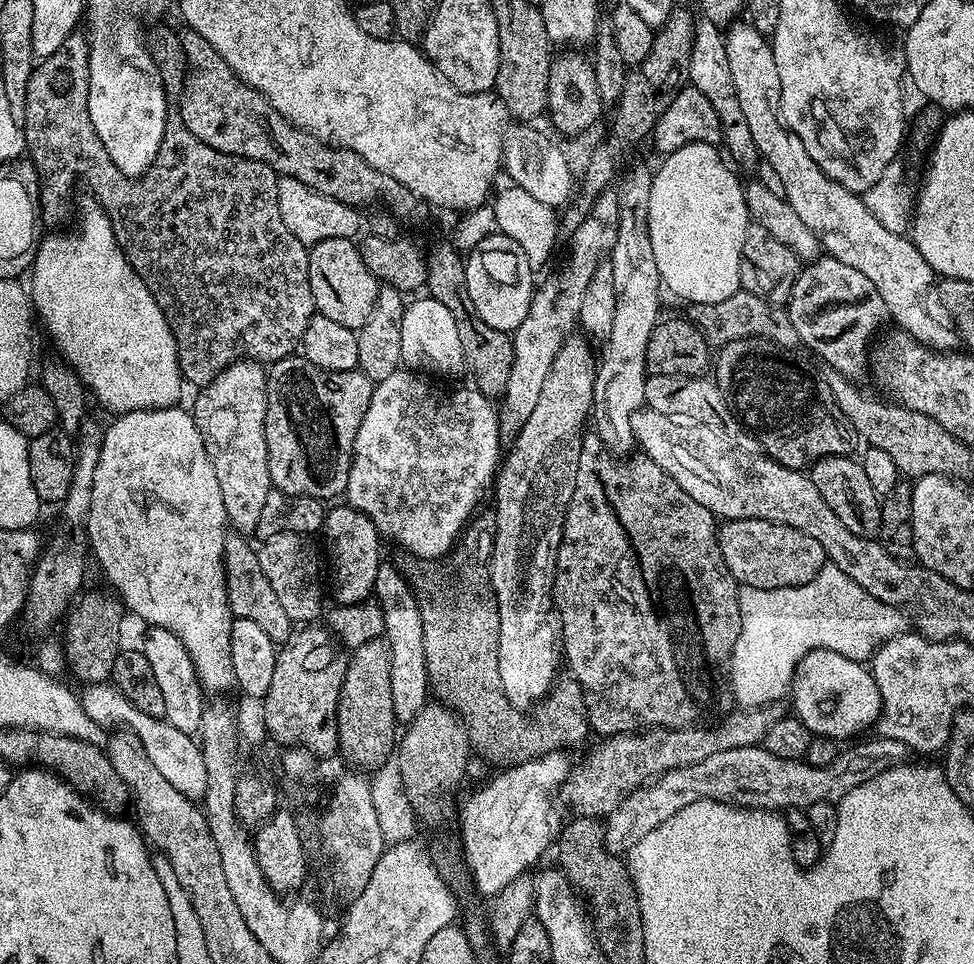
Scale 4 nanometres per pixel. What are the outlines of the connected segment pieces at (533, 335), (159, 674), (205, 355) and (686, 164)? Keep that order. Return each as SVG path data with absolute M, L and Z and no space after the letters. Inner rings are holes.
M609 190L599 196L586 222L574 230L570 241L572 249L568 252L564 269L533 291L526 318L522 318L516 331L511 333L510 382L506 382L502 389L504 405L498 408L501 437L515 438L538 403L538 394L542 394L542 385L546 382L546 374L550 374L550 366L554 366L554 358L568 337L573 335L575 328L572 327L577 327L586 286L590 286L590 278L594 278L594 270L598 270L606 254L611 253L614 238L618 238L619 210L619 195L615 191Z
M152 626L147 631L142 650L150 662L150 667L154 669L154 679L157 680L158 686L162 689L162 698L166 702L166 714L163 719L167 720L170 726L183 732L199 733L206 695L204 696L205 689L200 683L196 667L186 650L186 646L182 646L180 639L165 628Z
M73 34L70 38L66 38L66 42L62 42L62 46L58 46L58 50L54 50L52 56L43 57L37 63L36 69L32 71L30 86L26 86L26 118L22 121L22 127L27 144L27 155L40 176L39 219L45 222L51 218L52 212L59 210L60 203L64 200L64 184L60 181L60 175L63 172L73 172L74 175L81 176L92 187L93 194L100 199L97 200L99 207L103 208L104 213L110 218L118 246L126 254L126 258L132 269L138 274L138 278L142 278L142 282L146 282L150 294L154 294L154 298L176 339L181 377L187 383L189 380L194 386L193 389L199 390L210 382L214 382L214 378L218 378L218 374L222 374L222 370L226 370L230 364L236 363L238 358L247 357L247 359L257 361L265 366L271 366L277 360L293 355L301 347L306 326L312 321L316 312L316 303L310 290L310 274L308 273L309 249L302 242L298 242L298 238L294 238L294 234L290 234L290 230L286 230L286 222L282 222L282 218L278 214L278 174L273 171L269 164L263 164L260 160L251 160L245 156L222 154L218 150L206 146L206 142L194 138L194 134L190 134L190 130L186 130L182 118L176 114L171 117L168 127L164 129L160 149L154 162L148 167L148 171L137 180L123 176L114 166L112 159L106 154L106 150L94 130L94 122L90 122L88 41L80 34ZM271 248L272 280L264 280L261 284L244 284L244 267L247 266L248 260L254 259L256 252L268 252Z
M687 144L667 153L660 169L655 169L650 186L650 204L672 204L672 284L667 291L680 300L688 300L689 305L717 304L741 291L742 242L746 242L750 217L742 180L731 172L733 169L719 151L715 144Z

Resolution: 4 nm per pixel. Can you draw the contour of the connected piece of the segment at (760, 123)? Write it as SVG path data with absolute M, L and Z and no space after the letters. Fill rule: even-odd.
M736 22L727 29L724 46L726 58L729 59L730 64L730 78L734 78L734 90L738 94L738 103L742 105L742 115L750 126L754 146L759 150L761 157L768 160L770 166L774 166L774 170L778 170L784 187L783 197L790 202L790 206L794 206L794 214L798 214L798 218L802 218L802 222L806 222L806 226L814 230L814 234L820 240L821 249L827 255L838 258L838 262L846 262L846 266L854 266L854 270L862 270L862 274L866 274L866 278L874 282L878 294L882 294L885 313L896 319L895 327L899 331L909 332L916 340L937 350L955 349L958 344L956 329L945 323L939 315L936 317L932 313L933 305L930 303L930 297L934 292L933 270L918 254L911 239L907 235L890 234L890 230L886 230L882 222L878 222L878 218L870 214L870 210L857 193L847 192L843 186L835 184L814 162L814 158L810 158L806 146L802 146L799 138L780 119L778 115L780 110L778 66L774 66L771 43L758 30L754 30L751 24Z

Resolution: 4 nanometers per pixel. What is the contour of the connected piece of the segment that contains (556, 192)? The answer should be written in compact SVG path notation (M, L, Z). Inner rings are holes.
M516 126L504 137L503 171L508 171L511 183L526 190L530 198L538 198L546 207L563 209L574 191L574 172L564 157L564 152L556 144L551 144L536 126ZM520 127L520 128L516 128ZM516 128L516 129L515 129Z

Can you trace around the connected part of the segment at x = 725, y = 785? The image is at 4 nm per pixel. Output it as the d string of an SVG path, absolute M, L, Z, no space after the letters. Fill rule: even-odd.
M877 735L876 740L864 740L853 748L845 747L830 762L830 766L809 766L803 760L787 760L770 754L763 746L754 748L739 748L738 750L722 750L718 754L710 754L710 758L702 758L702 762L694 762L694 766L682 766L678 770L670 770L666 774L657 776L650 782L650 790L644 787L635 788L620 804L624 808L634 810L632 818L632 838L635 844L642 842L650 830L662 826L666 818L674 818L678 810L686 810L699 800L713 800L719 804L731 804L737 808L763 809L765 812L780 812L791 808L807 810L814 806L814 802L830 802L837 805L841 798L850 794L854 786L862 786L862 782L870 782L878 774L890 770L894 766L905 763L909 759L910 749L894 738Z

